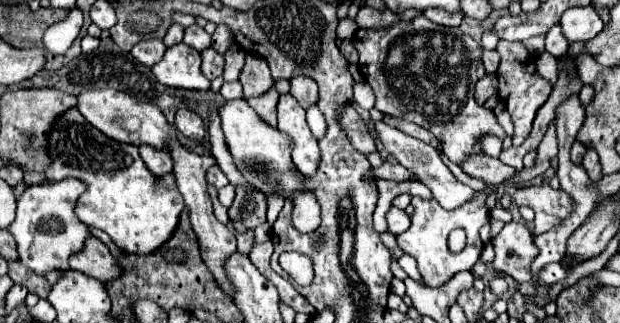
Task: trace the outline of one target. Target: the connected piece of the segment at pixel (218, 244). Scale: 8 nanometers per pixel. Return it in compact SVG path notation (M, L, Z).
M171 137L169 141L169 149L171 149L171 155L173 155L173 161L175 161L175 177L177 177L177 189L179 193L183 195L185 199L185 205L189 209L189 219L191 219L191 225L193 225L193 231L197 233L199 237L199 243L201 243L201 257L203 261L207 263L207 267L213 271L215 279L219 281L219 285L225 289L227 295L231 295L231 289L229 289L229 281L225 279L225 269L223 269L223 263L225 259L235 251L235 237L233 233L229 231L227 225L219 223L217 217L213 215L213 207L211 207L211 199L207 195L207 183L205 183L205 171L215 165L215 159L209 157L209 155L195 155L191 153L185 145L181 145L179 141L175 141Z

